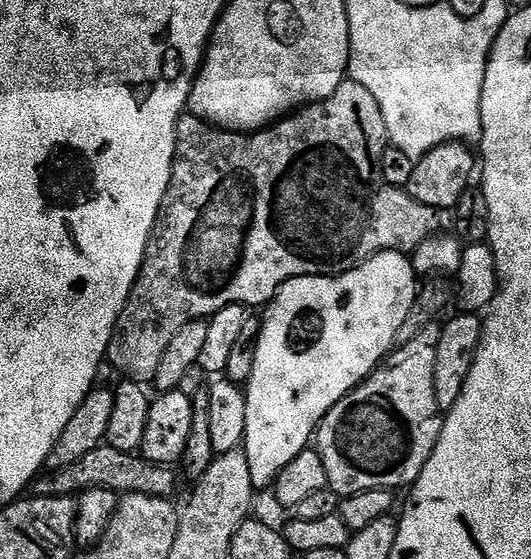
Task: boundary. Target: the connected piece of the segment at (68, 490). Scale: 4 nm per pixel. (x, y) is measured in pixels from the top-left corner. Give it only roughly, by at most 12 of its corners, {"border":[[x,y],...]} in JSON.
{"border":[[103,443],[33,482],[35,497],[104,487],[175,496],[171,466]]}

